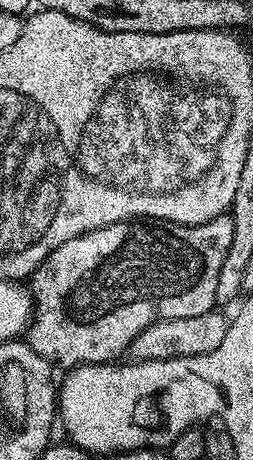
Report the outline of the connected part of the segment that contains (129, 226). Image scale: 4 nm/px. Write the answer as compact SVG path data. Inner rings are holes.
M231 213L219 214L206 224L178 224L159 220L115 222L68 240L33 272L30 293L34 313L28 323L28 347L53 367L71 368L112 362L127 351L132 341L150 324L162 320L182 320L182 316L202 316L217 305L218 271L230 249L234 235Z

